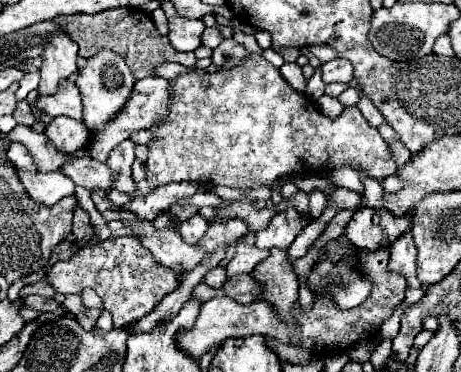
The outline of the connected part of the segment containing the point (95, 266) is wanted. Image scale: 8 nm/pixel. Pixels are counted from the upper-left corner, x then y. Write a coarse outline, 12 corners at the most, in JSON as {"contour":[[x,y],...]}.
{"contour":[[133,236],[79,248],[47,272],[57,292],[97,292],[113,326],[179,286]]}

